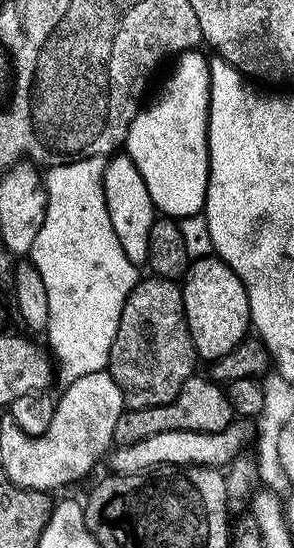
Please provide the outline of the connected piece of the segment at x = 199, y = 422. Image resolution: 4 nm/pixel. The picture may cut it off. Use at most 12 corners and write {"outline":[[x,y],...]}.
{"outline":[[192,375],[172,402],[126,410],[115,441],[158,432],[221,432],[233,421],[222,384]]}

